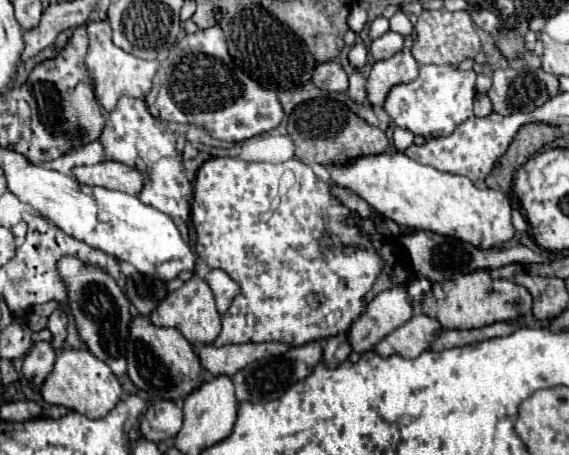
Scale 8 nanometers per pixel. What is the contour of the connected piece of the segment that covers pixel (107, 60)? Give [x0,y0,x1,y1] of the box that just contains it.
[86,22,160,112]

